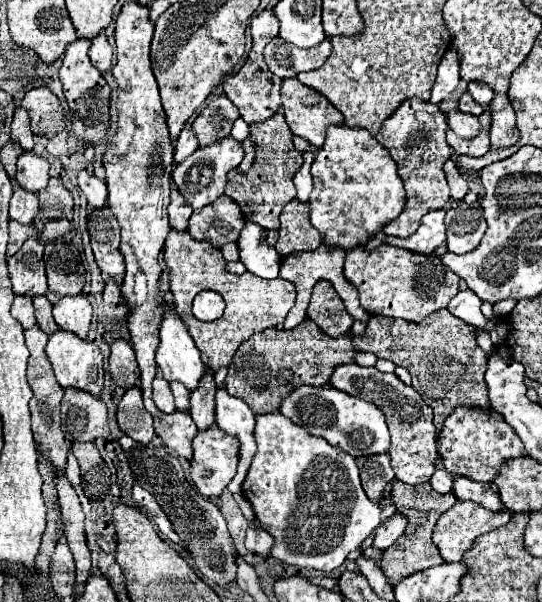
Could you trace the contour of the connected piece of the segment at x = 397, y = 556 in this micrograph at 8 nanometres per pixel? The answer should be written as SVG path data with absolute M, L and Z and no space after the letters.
M393 481L393 487L391 487L391 501L395 505L395 513L399 515L405 515L407 517L407 529L405 533L399 537L397 543L393 543L387 551L383 551L383 557L379 561L381 565L381 571L385 573L387 581L391 585L395 585L397 581L417 573L417 571L423 571L423 569L429 569L429 567L435 567L435 565L441 565L443 559L437 551L437 547L433 545L431 541L431 533L433 533L433 527L437 523L437 519L447 511L451 509L453 503L457 503L455 495L453 493L447 493L447 495L441 495L437 491L433 491L433 487L429 483L421 483L421 485L405 485L401 481Z

